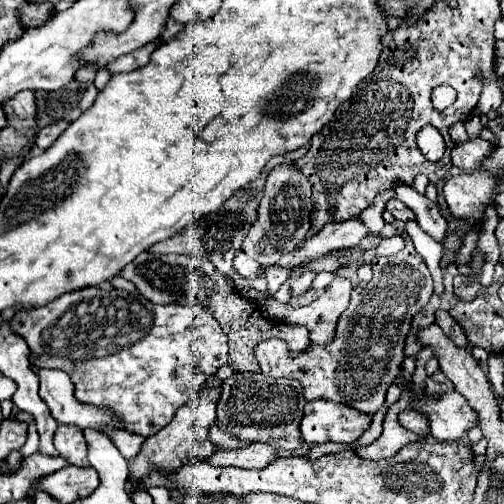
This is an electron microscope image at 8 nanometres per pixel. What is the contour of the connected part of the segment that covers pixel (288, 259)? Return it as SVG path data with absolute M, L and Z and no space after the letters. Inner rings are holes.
M350 218L346 222L326 224L326 228L322 228L322 232L306 238L292 252L284 254L276 262L276 266L292 270L292 268L296 268L296 266L300 266L304 262L316 260L316 258L326 256L326 254L330 254L334 250L354 248L366 234L368 234L368 228L358 218Z

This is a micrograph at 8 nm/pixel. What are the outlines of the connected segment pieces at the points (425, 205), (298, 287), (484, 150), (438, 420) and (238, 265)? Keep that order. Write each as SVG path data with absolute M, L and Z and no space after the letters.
M394 182L392 190L396 192L396 198L402 200L406 206L412 208L412 212L416 214L416 222L420 224L420 228L430 234L434 240L442 242L444 232L446 232L446 218L440 214L438 206L434 202L430 202L424 194L416 192L414 186L404 184L404 182Z
M306 272L306 274L298 276L298 278L294 278L294 280L290 282L290 286L292 286L292 294L294 294L294 296L302 296L302 294L310 288L312 278L314 278L312 272Z
M474 138L474 140L454 144L450 158L452 164L458 166L460 170L474 170L478 168L478 160L482 160L482 156L488 154L490 154L490 142L482 138Z
M446 392L438 400L422 394L414 408L428 414L430 434L442 442L458 442L468 430L478 428L478 412L458 392Z
M238 252L234 258L234 270L244 278L256 278L256 274L260 272L260 264L248 258L244 252Z

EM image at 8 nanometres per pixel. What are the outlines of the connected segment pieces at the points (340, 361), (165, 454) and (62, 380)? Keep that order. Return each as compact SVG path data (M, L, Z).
M406 238L404 250L394 256L378 256L372 260L372 280L364 288L354 288L348 308L342 312L336 334L330 344L310 344L294 356L284 340L264 340L256 348L256 356L266 378L296 378L304 386L308 402L324 398L358 412L374 416L384 404L388 386L400 374L410 324L430 296L434 294L432 276L422 256Z
M202 386L198 396L188 400L182 408L178 408L176 416L168 426L164 426L158 434L146 438L140 456L136 456L130 462L128 478L134 476L134 472L142 472L142 468L148 468L148 464L156 464L156 468L166 468L166 464L178 464L178 460L204 460L214 452L214 444L210 442L210 426L216 420L216 402L222 394L220 386Z
M30 364L30 368L40 378L40 396L48 404L52 416L58 422L74 424L82 430L100 426L110 428L124 428L108 410L100 410L94 406L84 406L74 398L74 386L70 382L70 376L64 370L52 370L52 368L38 368Z

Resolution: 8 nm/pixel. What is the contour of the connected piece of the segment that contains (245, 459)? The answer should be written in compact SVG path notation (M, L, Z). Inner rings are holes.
M250 444L236 450L216 450L206 458L212 466L238 466L238 468L264 468L270 460L276 458L276 448L266 444Z

